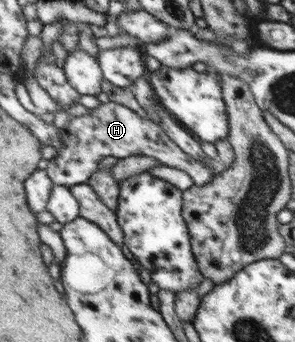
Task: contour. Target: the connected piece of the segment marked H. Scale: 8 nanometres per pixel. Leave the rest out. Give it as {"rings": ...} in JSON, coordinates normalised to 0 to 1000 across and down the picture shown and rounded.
{"rings":[[[369,295],[346,301],[329,316],[312,319],[298,333],[244,342],[227,354],[217,374],[203,374],[203,406],[210,427],[193,436],[193,450],[169,465],[153,500],[169,518],[183,541],[203,544],[258,544],[285,538],[329,500],[332,474],[359,456],[386,456],[386,462],[417,465],[447,453],[488,453],[536,468],[542,477],[583,491],[620,497],[644,515],[664,544],[692,544],[722,526],[722,497],[692,480],[681,468],[651,462],[631,450],[590,412],[583,412],[549,380],[539,363],[522,360],[498,342],[475,339],[461,325],[441,322],[417,304]]]}

